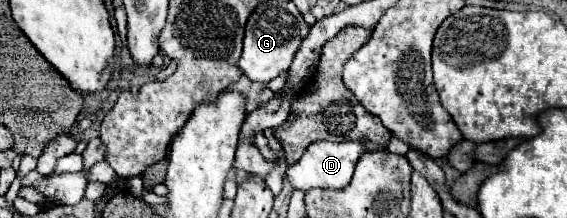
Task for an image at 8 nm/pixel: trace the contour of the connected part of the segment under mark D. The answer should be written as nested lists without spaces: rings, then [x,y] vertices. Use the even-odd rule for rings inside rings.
[[[314,141],[310,143],[310,147],[304,151],[304,155],[288,167],[286,177],[292,183],[294,189],[314,189],[314,187],[326,187],[326,189],[340,189],[346,187],[352,179],[354,173],[354,165],[358,163],[358,157],[364,153],[366,149],[358,143],[358,141]]]

